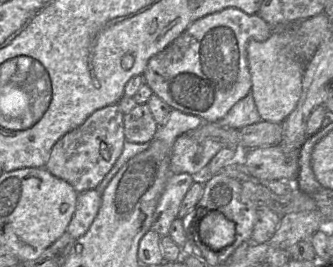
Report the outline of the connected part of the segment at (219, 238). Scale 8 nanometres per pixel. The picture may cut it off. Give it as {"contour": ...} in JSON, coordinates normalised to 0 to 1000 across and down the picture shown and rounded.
{"contour":[[[655,790],[628,794],[598,846],[604,903],[643,940],[661,940],[706,899],[706,835]]]}

